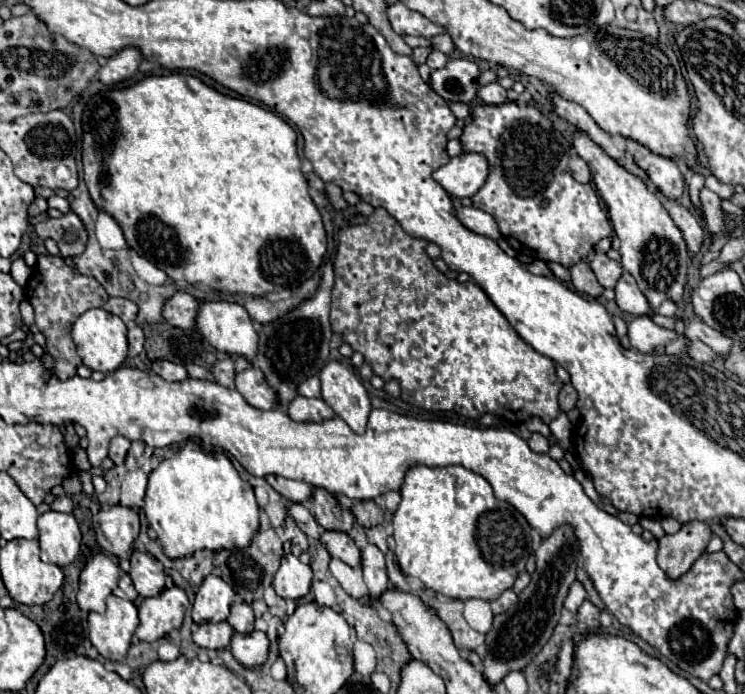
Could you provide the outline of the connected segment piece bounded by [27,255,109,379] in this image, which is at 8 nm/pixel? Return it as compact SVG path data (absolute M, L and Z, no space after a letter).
M53 255L37 257L37 265L29 279L27 291L29 291L29 301L35 309L35 325L39 327L39 331L47 341L49 355L55 359L53 373L59 379L73 377L77 373L77 367L81 365L81 359L77 357L75 345L71 341L71 327L79 315L83 315L93 307L101 307L109 299L107 291L95 277L81 275L79 271L69 267L61 257L53 257Z

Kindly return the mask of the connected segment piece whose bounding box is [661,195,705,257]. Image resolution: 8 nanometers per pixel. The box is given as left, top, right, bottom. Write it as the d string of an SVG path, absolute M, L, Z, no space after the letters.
M661 195L661 201L663 201L663 205L667 207L667 211L669 211L669 215L673 217L673 221L677 223L677 227L683 231L683 237L685 237L685 241L687 241L687 247L689 247L691 257L695 257L695 253L701 249L703 239L705 239L703 229L701 229L697 217L695 217L691 211L687 211L685 207L681 207L677 201L663 199L663 195Z

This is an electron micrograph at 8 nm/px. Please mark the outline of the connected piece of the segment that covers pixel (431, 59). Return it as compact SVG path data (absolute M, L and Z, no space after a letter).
M433 49L429 53L429 57L427 57L429 69L441 69L441 67L445 67L445 63L447 63L447 55L441 53L441 51L437 51L437 49Z

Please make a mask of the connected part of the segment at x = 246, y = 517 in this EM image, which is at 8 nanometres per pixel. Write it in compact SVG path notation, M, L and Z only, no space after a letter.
M189 441L179 453L171 459L163 459L155 471L149 475L145 505L145 517L149 527L157 533L163 553L169 559L181 559L195 551L221 551L221 549L243 549L251 543L253 535L259 529L259 505L255 503L253 487L245 483L229 457L219 451L205 451L195 441Z

